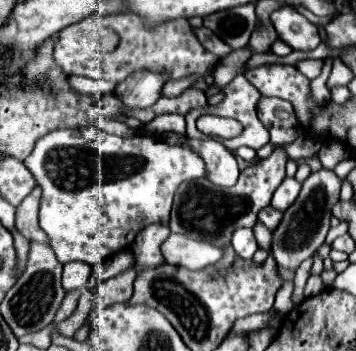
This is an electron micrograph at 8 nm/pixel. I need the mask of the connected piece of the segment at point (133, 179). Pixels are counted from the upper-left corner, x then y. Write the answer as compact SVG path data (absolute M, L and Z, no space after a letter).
M96 127L62 129L44 135L44 139L40 139L34 151L24 159L24 165L42 187L40 227L48 235L50 247L62 265L70 261L96 265L112 253L130 247L146 225L168 223L172 197L182 181L206 177L202 157L190 149L168 145L162 137L134 135L124 139Z

